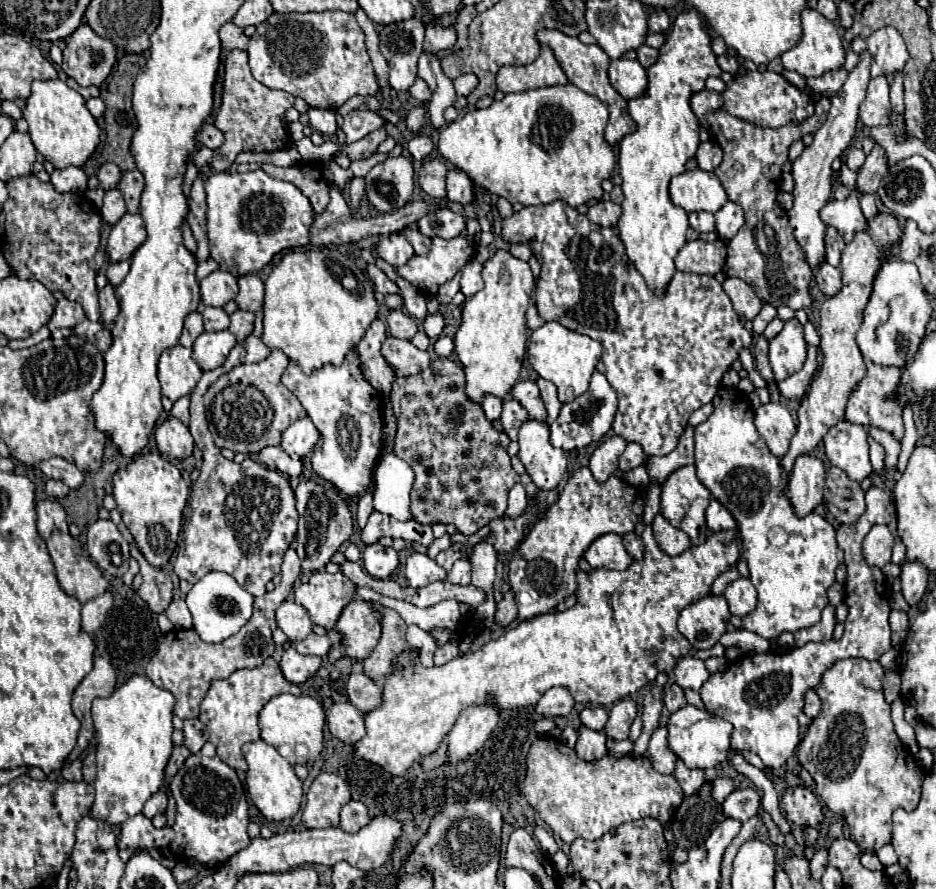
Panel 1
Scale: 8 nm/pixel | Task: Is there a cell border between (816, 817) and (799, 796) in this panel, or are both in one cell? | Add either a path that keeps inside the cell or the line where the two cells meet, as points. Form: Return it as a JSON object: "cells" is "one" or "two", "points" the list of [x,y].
{"cells":"one","points":[[815,817]]}

